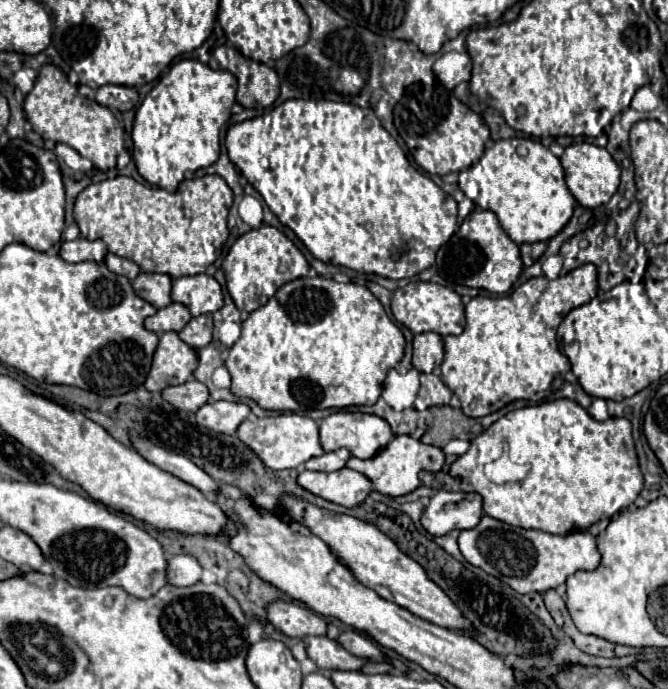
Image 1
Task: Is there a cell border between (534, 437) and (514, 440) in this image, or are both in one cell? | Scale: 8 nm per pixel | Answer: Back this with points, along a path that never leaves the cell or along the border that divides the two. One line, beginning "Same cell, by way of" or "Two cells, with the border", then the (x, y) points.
Same cell, by way of (532, 431)

